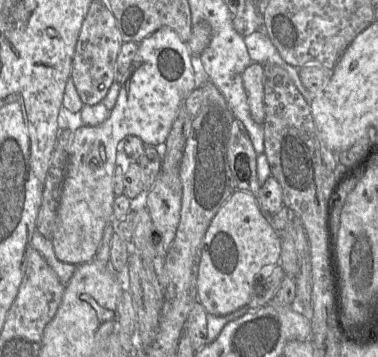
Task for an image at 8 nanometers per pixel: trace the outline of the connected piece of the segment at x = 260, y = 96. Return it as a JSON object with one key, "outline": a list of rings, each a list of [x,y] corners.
{"outline":[[[251,63],[242,74],[251,117],[260,125],[265,119],[263,75],[263,66],[258,63]]]}

